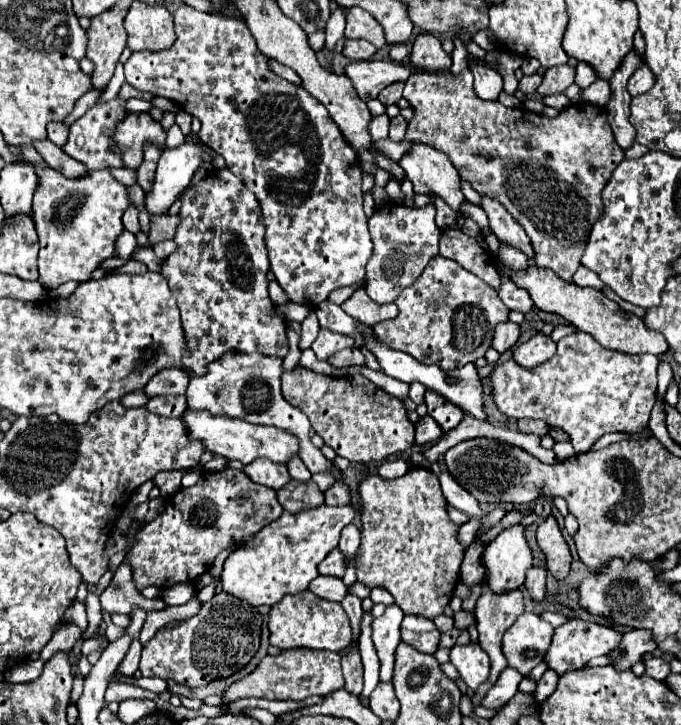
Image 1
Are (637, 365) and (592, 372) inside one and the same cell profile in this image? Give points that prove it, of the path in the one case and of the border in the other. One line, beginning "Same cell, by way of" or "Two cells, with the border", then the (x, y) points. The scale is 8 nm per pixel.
Same cell, by way of (597, 370)

